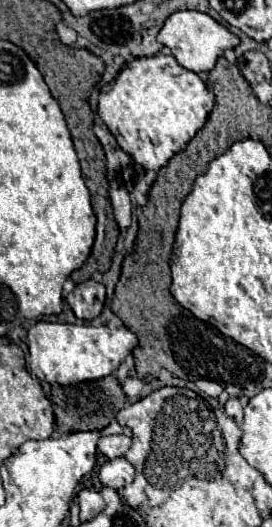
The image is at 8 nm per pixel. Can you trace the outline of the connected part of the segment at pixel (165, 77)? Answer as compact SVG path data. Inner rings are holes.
M154 55L134 59L118 73L110 91L100 91L98 113L136 163L158 171L204 127L212 107L214 95L196 73L184 69L172 55Z

